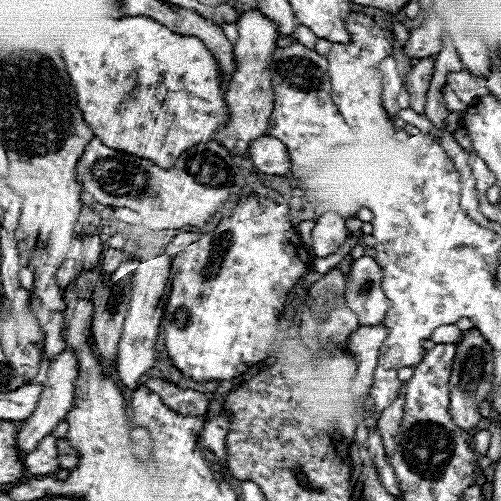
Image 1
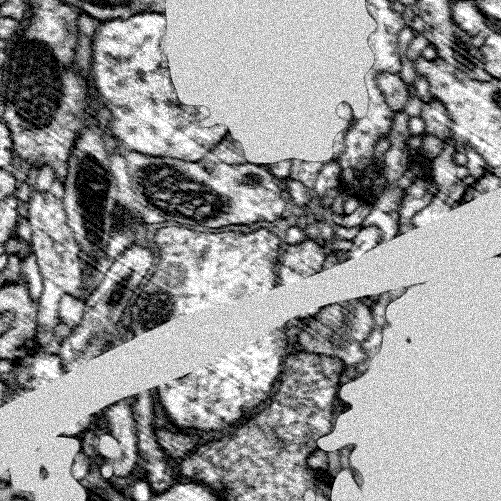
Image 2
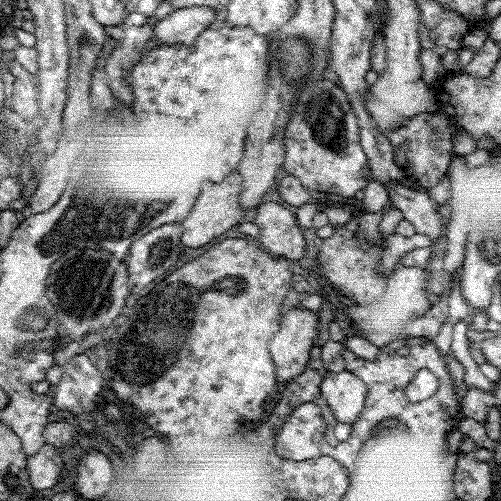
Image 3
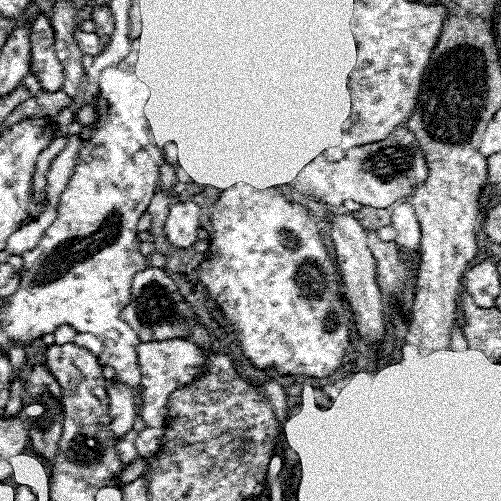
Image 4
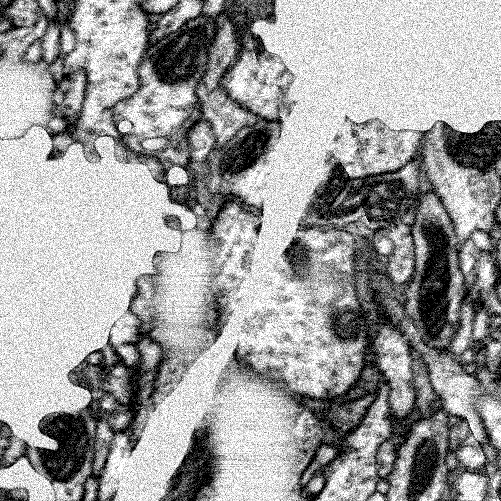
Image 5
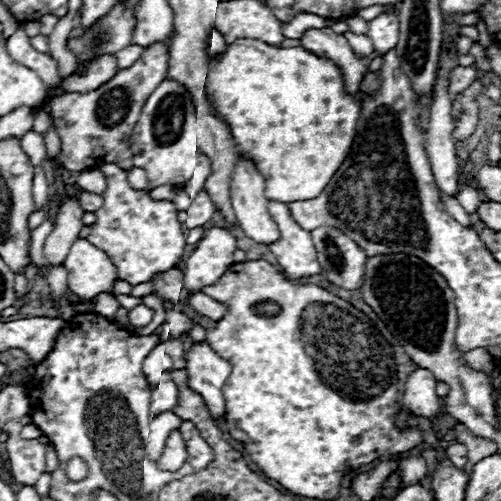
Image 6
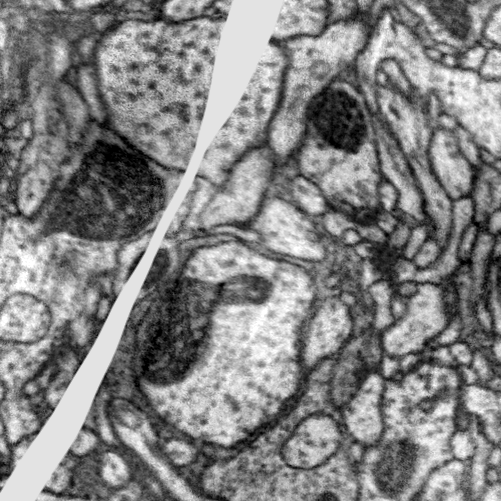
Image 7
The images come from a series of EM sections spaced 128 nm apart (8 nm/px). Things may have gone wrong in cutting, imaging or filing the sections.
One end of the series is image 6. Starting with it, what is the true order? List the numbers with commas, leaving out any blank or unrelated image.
6, 3, 7, 2, 5, 1, 4

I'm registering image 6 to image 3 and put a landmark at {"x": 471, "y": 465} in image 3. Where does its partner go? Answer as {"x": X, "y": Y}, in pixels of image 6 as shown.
{"x": 31, "y": 450}

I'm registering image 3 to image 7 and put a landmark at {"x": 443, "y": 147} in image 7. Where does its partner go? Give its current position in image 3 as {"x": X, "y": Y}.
{"x": 426, "y": 139}

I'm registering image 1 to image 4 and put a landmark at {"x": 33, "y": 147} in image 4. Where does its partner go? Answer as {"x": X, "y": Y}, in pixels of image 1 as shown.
{"x": 479, "y": 139}

